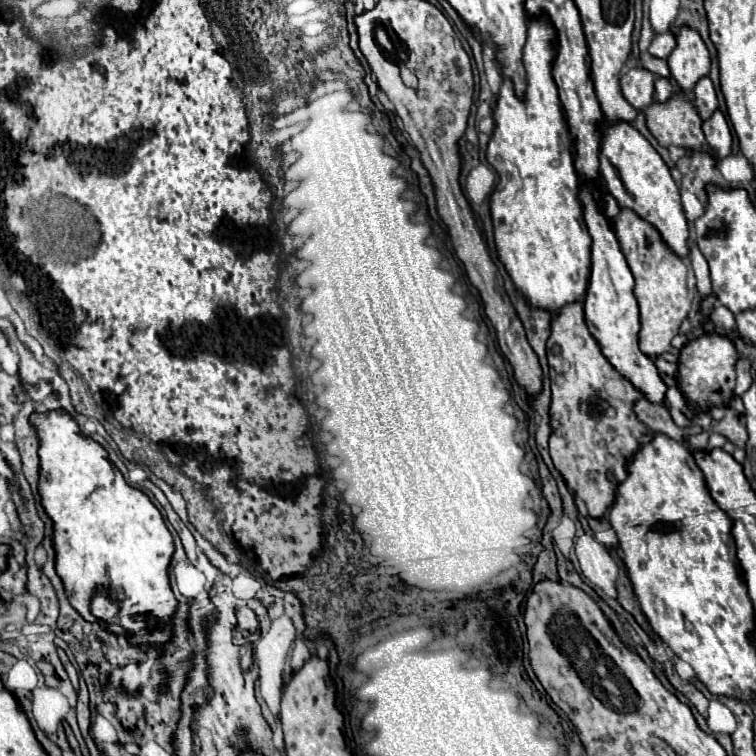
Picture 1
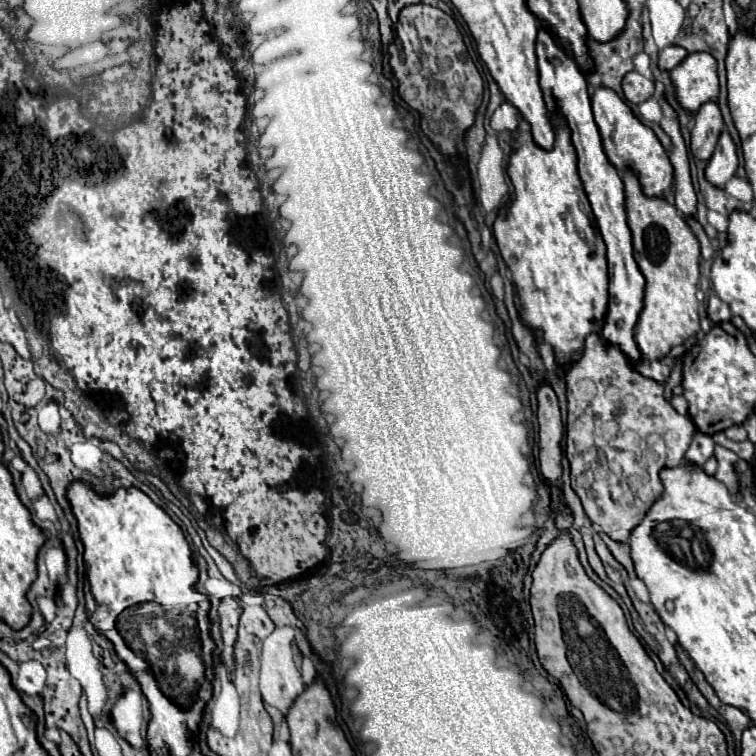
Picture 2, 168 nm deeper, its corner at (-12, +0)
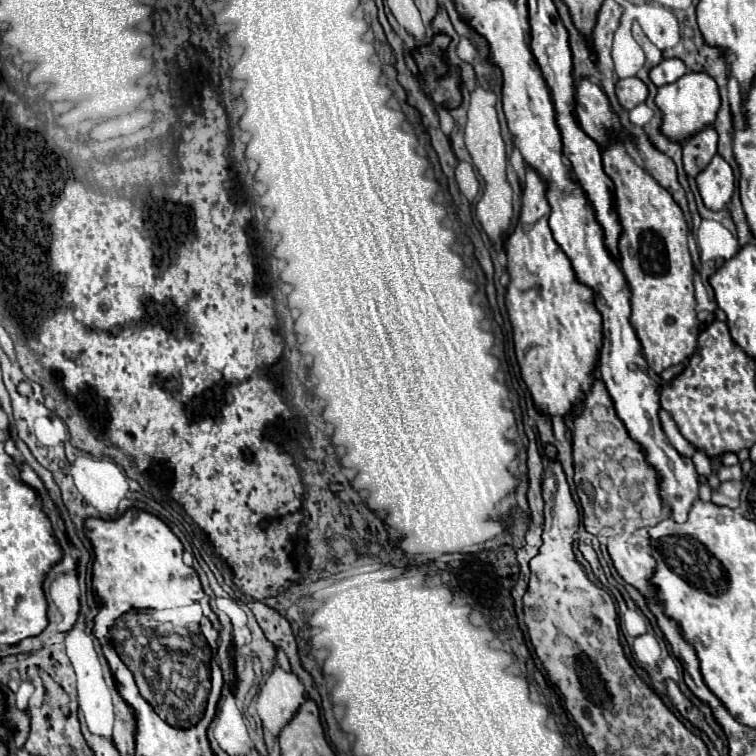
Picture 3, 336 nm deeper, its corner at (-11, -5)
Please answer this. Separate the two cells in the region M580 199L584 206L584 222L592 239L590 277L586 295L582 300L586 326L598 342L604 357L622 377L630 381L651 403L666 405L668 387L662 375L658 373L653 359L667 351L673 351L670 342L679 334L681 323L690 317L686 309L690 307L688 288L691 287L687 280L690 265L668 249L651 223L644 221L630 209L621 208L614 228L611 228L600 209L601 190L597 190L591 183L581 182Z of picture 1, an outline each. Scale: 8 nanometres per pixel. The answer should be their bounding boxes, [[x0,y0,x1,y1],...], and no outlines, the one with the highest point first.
[[580,182,668,405],[613,208,691,359]]

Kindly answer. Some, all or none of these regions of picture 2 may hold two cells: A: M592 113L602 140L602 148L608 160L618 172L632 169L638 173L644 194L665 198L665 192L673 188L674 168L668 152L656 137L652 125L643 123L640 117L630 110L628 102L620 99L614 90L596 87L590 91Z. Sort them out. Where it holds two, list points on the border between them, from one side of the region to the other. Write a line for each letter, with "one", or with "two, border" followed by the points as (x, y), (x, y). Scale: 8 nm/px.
A: one

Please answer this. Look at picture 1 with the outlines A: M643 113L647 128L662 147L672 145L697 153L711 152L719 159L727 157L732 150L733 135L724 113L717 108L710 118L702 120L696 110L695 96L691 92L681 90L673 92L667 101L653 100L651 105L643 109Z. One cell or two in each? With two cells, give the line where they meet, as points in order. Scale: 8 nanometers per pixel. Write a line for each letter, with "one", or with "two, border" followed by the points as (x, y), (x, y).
A: two, border (703, 120), (701, 131), (711, 151)

